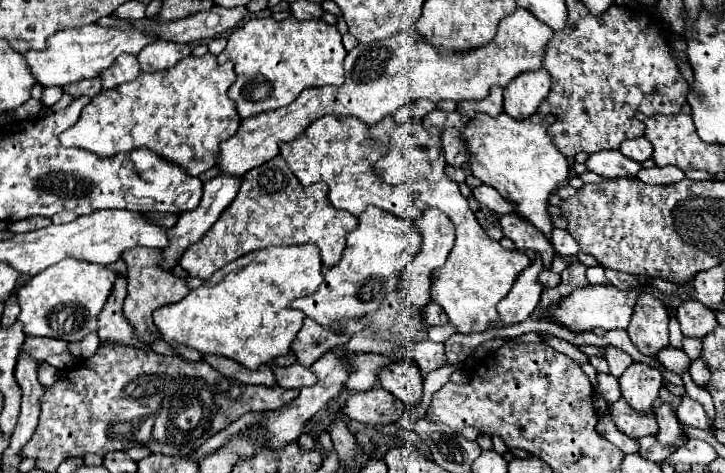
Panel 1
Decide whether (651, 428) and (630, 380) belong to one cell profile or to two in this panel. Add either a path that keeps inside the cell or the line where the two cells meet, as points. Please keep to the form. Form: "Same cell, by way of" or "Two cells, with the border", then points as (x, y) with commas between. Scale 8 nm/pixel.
Two cells, with the border (622, 397), (625, 398), (625, 400), (629, 403), (629, 406), (631, 408), (634, 408), (639, 412), (648, 412), (653, 410)

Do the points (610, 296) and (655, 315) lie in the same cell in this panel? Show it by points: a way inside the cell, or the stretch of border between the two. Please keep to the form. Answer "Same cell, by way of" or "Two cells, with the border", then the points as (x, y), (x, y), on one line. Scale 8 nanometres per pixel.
Two cells, with the border (626, 330), (629, 327), (637, 302), (642, 295), (648, 294), (653, 296), (666, 309)

